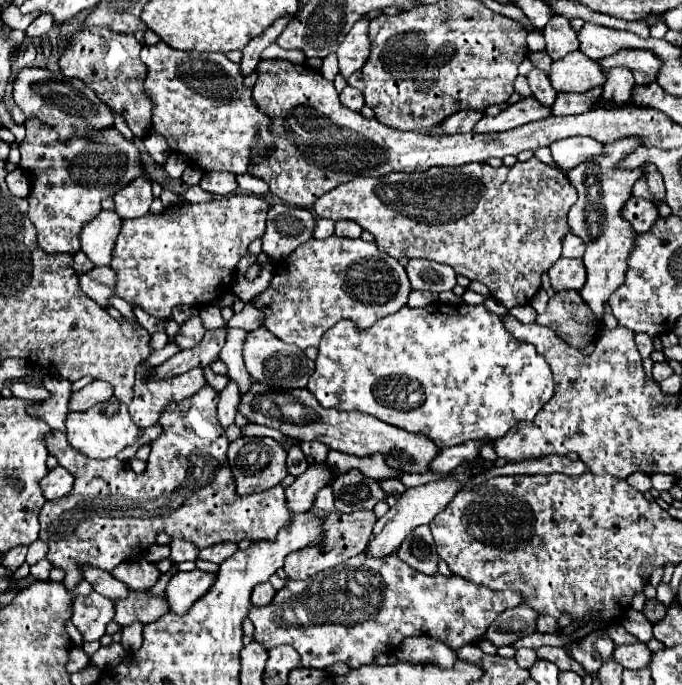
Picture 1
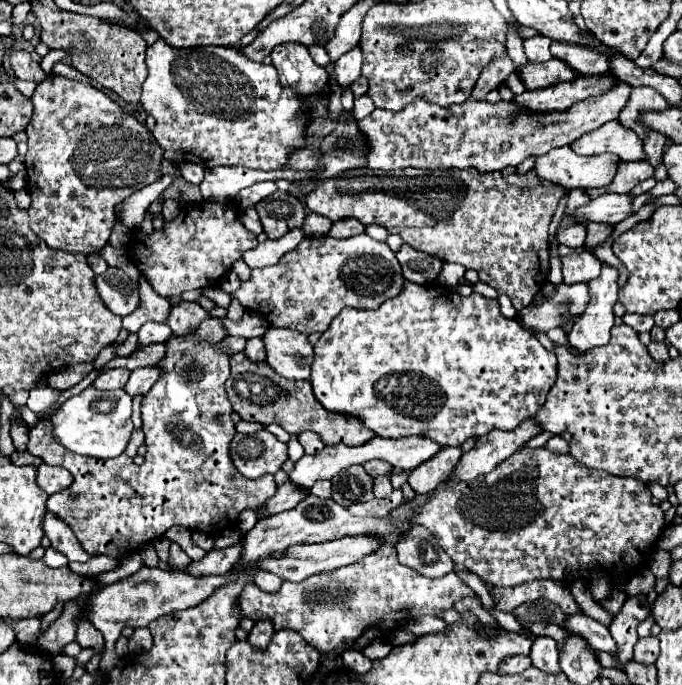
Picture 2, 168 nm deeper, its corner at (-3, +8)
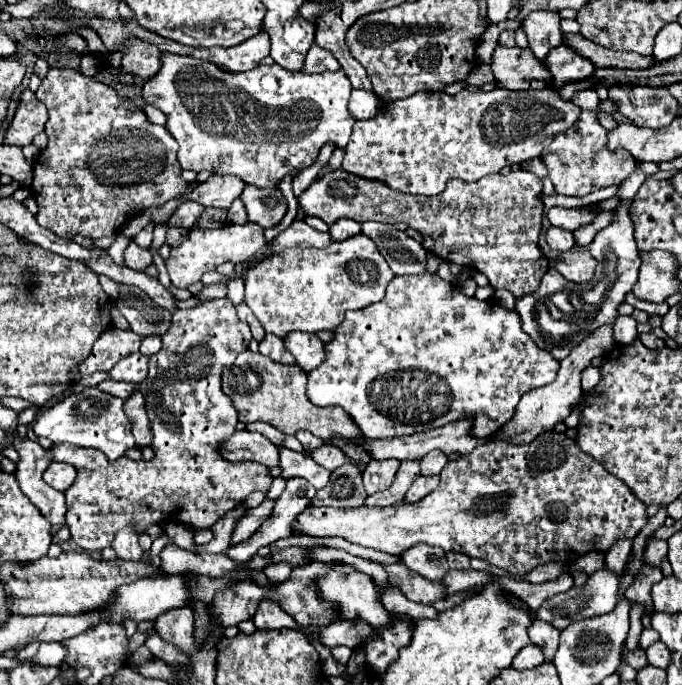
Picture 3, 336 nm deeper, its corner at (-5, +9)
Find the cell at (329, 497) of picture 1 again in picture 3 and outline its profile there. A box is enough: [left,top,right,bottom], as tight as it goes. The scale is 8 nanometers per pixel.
[279,448,331,490]

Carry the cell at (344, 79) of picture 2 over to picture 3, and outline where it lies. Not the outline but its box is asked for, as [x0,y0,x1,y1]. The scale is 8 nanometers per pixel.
[141,52,355,188]

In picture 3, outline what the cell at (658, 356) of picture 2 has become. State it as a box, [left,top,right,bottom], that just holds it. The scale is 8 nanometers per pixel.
[639,332,665,350]

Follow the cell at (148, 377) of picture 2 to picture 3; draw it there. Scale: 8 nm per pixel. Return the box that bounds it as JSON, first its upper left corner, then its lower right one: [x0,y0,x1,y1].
[99,380,139,400]

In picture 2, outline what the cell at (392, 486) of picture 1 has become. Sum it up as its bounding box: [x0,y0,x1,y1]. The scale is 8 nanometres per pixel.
[363,461,391,477]

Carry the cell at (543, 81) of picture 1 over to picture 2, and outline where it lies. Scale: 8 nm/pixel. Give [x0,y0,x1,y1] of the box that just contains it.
[525,35,551,63]

